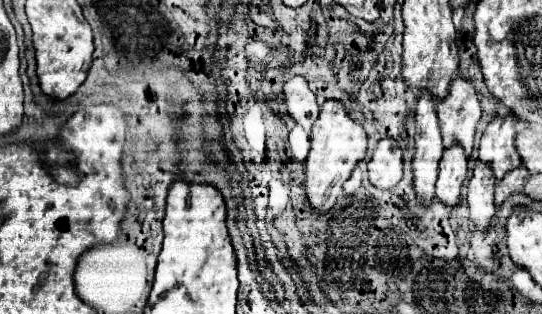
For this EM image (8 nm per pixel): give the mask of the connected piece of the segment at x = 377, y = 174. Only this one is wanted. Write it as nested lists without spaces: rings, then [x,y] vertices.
[[[386,138],[380,140],[370,162],[368,180],[380,190],[394,188],[402,178],[402,150],[396,150],[396,142]]]

